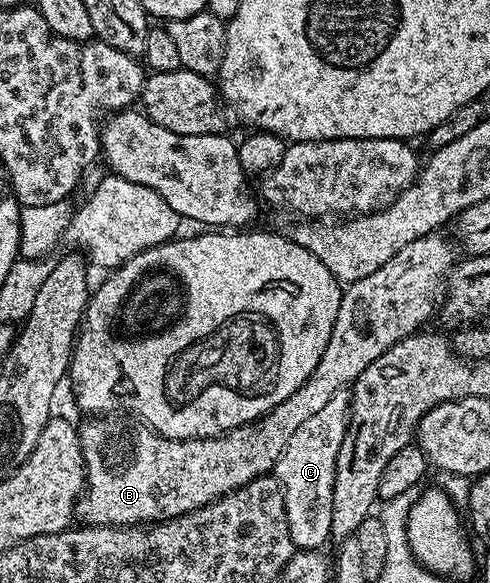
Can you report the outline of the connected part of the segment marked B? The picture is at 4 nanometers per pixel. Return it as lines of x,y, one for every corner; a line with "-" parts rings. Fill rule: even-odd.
443,234
422,236
409,242
409,246
397,250
397,254
393,254
393,258
389,258
389,262
381,266
381,270
373,270
369,278
361,278
346,285
341,306
337,310
337,322
333,322
333,334
329,334
329,342
325,346
325,354
321,354
321,362
317,362
313,374
296,392
289,394
285,402
265,413
262,418
209,440
170,440
142,422
122,424
119,420
111,420
115,418
84,419
87,421
79,428
79,441
87,483
77,505
78,519
83,519
80,521
87,526
150,526
204,508
206,504
253,482
253,478
268,475
281,458
289,438
297,434
297,426
309,422
309,418
313,418
317,410
329,403
333,394
354,384
365,366
381,358
385,350
407,336
415,335
434,312
436,315
447,294
447,277
457,263
456,245
451,245
445,237
439,235

